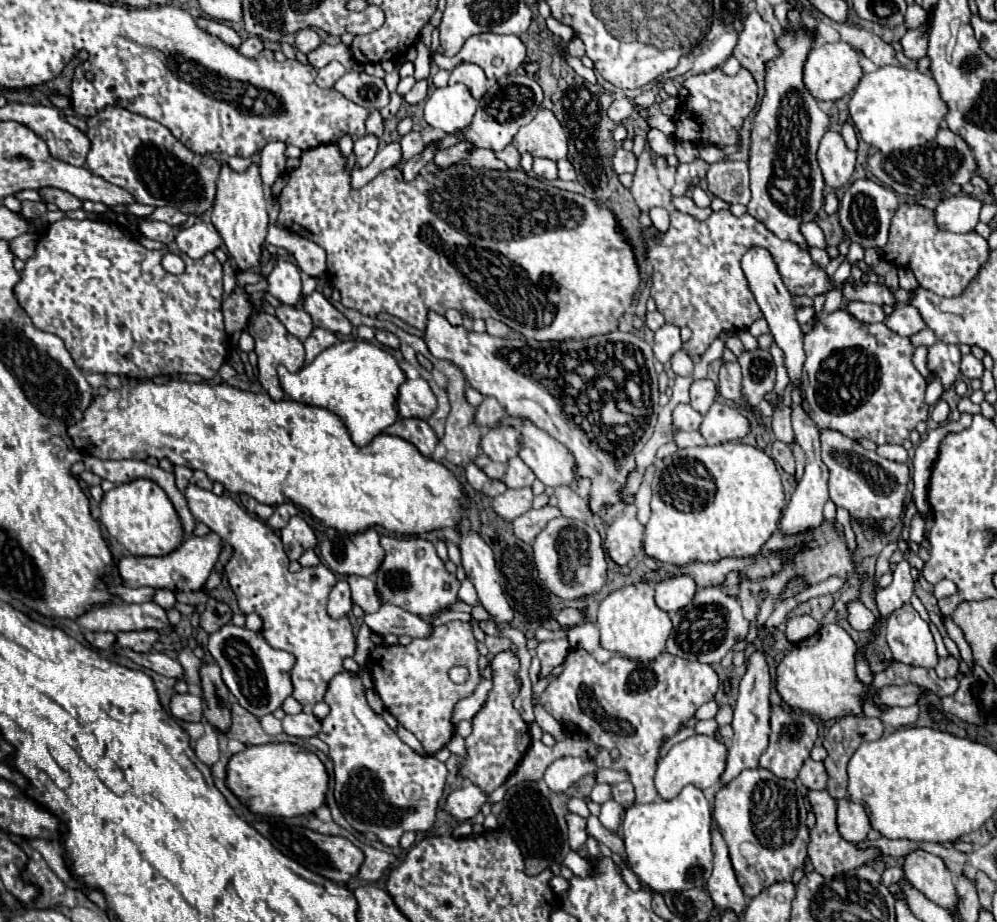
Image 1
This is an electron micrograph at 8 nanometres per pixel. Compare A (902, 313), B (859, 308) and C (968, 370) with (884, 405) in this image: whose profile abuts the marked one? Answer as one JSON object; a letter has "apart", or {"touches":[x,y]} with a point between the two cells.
{"A":{"touches":[894,331]},"B":{"touches":[858,319]},"C":"apart"}

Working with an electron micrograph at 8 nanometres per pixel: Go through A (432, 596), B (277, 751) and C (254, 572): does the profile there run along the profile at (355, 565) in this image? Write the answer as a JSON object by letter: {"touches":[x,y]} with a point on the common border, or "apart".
{"A":{"touches":[380,563]},"B":"apart","C":{"touches":[330,569]}}

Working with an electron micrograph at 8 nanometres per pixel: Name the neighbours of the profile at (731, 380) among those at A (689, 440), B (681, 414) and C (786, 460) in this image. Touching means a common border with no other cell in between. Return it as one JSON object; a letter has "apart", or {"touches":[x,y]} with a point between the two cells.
{"A":"apart","B":"apart","C":"apart"}

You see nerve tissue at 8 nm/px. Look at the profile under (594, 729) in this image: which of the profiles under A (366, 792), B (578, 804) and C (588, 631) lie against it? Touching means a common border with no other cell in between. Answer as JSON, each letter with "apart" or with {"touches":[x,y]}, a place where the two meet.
{"A":"apart","B":"apart","C":{"touches":[592,655]}}

